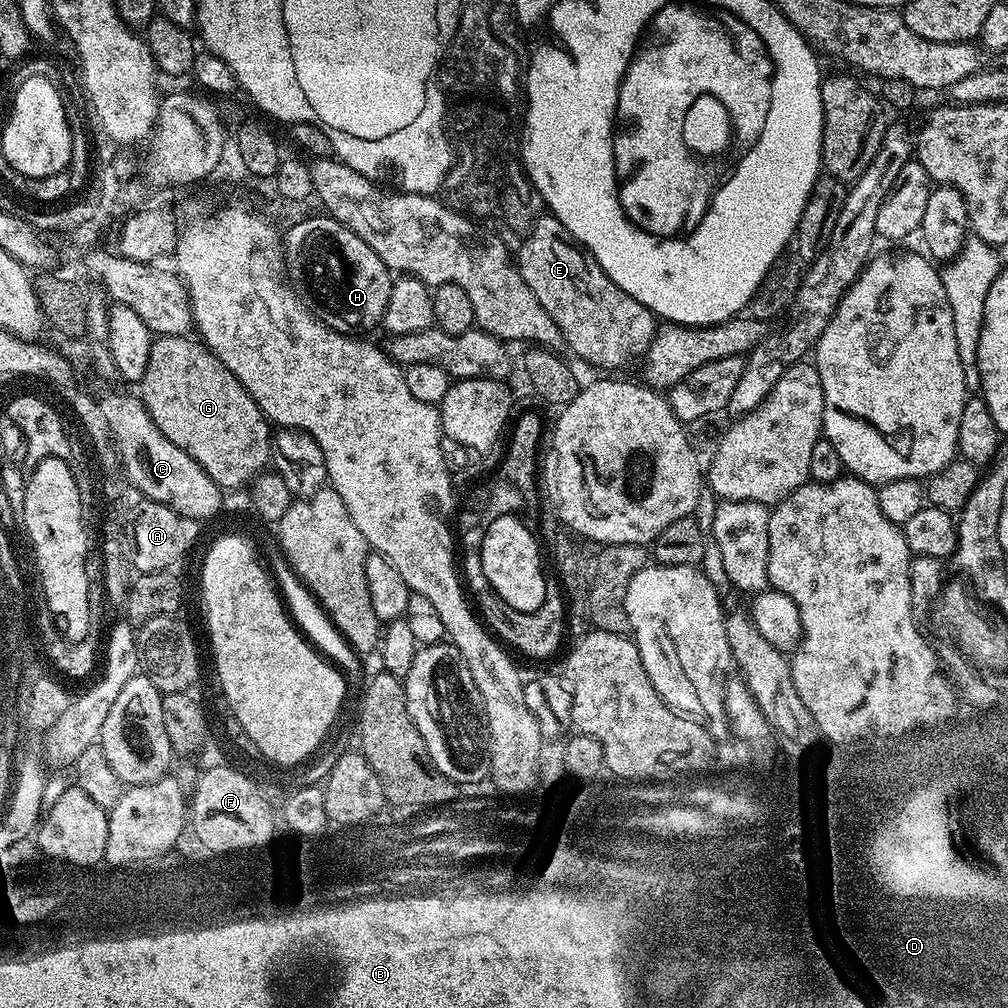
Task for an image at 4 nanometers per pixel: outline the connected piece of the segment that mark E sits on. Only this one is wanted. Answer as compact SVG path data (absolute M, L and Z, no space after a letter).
M541 214L536 219L528 235L523 237L518 253L518 267L526 285L530 286L543 310L546 310L546 314L564 335L567 350L581 356L586 363L593 364L596 368L616 368L635 356L643 357L651 346L658 327L657 317L604 273L599 262L573 240L557 216Z

